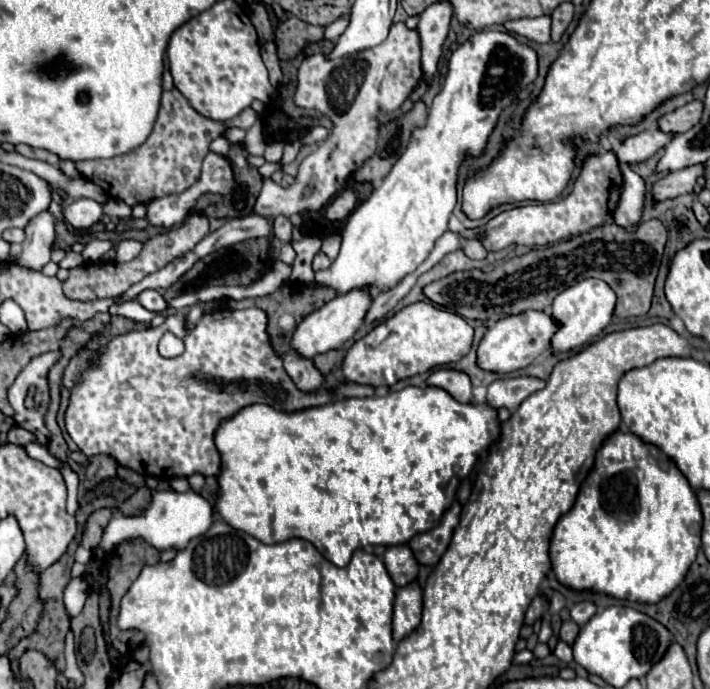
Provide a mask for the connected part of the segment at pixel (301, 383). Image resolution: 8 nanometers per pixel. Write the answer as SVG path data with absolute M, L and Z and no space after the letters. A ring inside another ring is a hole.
M292 351L284 353L284 369L302 391L316 391L322 387L324 375L318 371L312 359L296 359Z

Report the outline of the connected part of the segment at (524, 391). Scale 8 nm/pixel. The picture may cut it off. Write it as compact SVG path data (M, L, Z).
M514 377L514 379L496 379L488 385L486 401L490 407L506 407L516 411L518 405L532 395L534 391L542 389L546 383L536 377Z

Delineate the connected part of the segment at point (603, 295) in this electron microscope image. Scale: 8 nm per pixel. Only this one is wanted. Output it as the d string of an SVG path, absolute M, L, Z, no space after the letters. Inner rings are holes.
M584 279L564 289L560 295L556 295L552 303L552 317L562 325L558 333L552 337L554 351L560 353L586 345L586 341L594 339L612 321L614 307L616 307L616 293L602 279Z

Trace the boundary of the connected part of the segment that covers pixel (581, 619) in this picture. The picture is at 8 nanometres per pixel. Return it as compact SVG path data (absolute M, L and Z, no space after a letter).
M580 601L580 603L576 603L576 605L570 609L570 617L572 617L578 625L584 625L594 613L596 613L596 605L594 605L592 601Z

